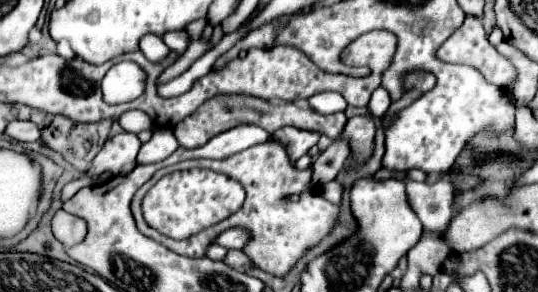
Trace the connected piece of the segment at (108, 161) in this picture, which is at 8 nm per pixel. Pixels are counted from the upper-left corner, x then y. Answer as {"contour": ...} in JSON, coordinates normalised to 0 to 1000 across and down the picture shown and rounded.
{"contour":[[[221,455],[206,469],[184,531],[173,545],[169,579],[162,586],[165,606],[177,606],[191,586],[206,586],[210,599],[236,599],[243,579],[251,579],[251,538],[258,524],[258,476],[247,455]]]}

